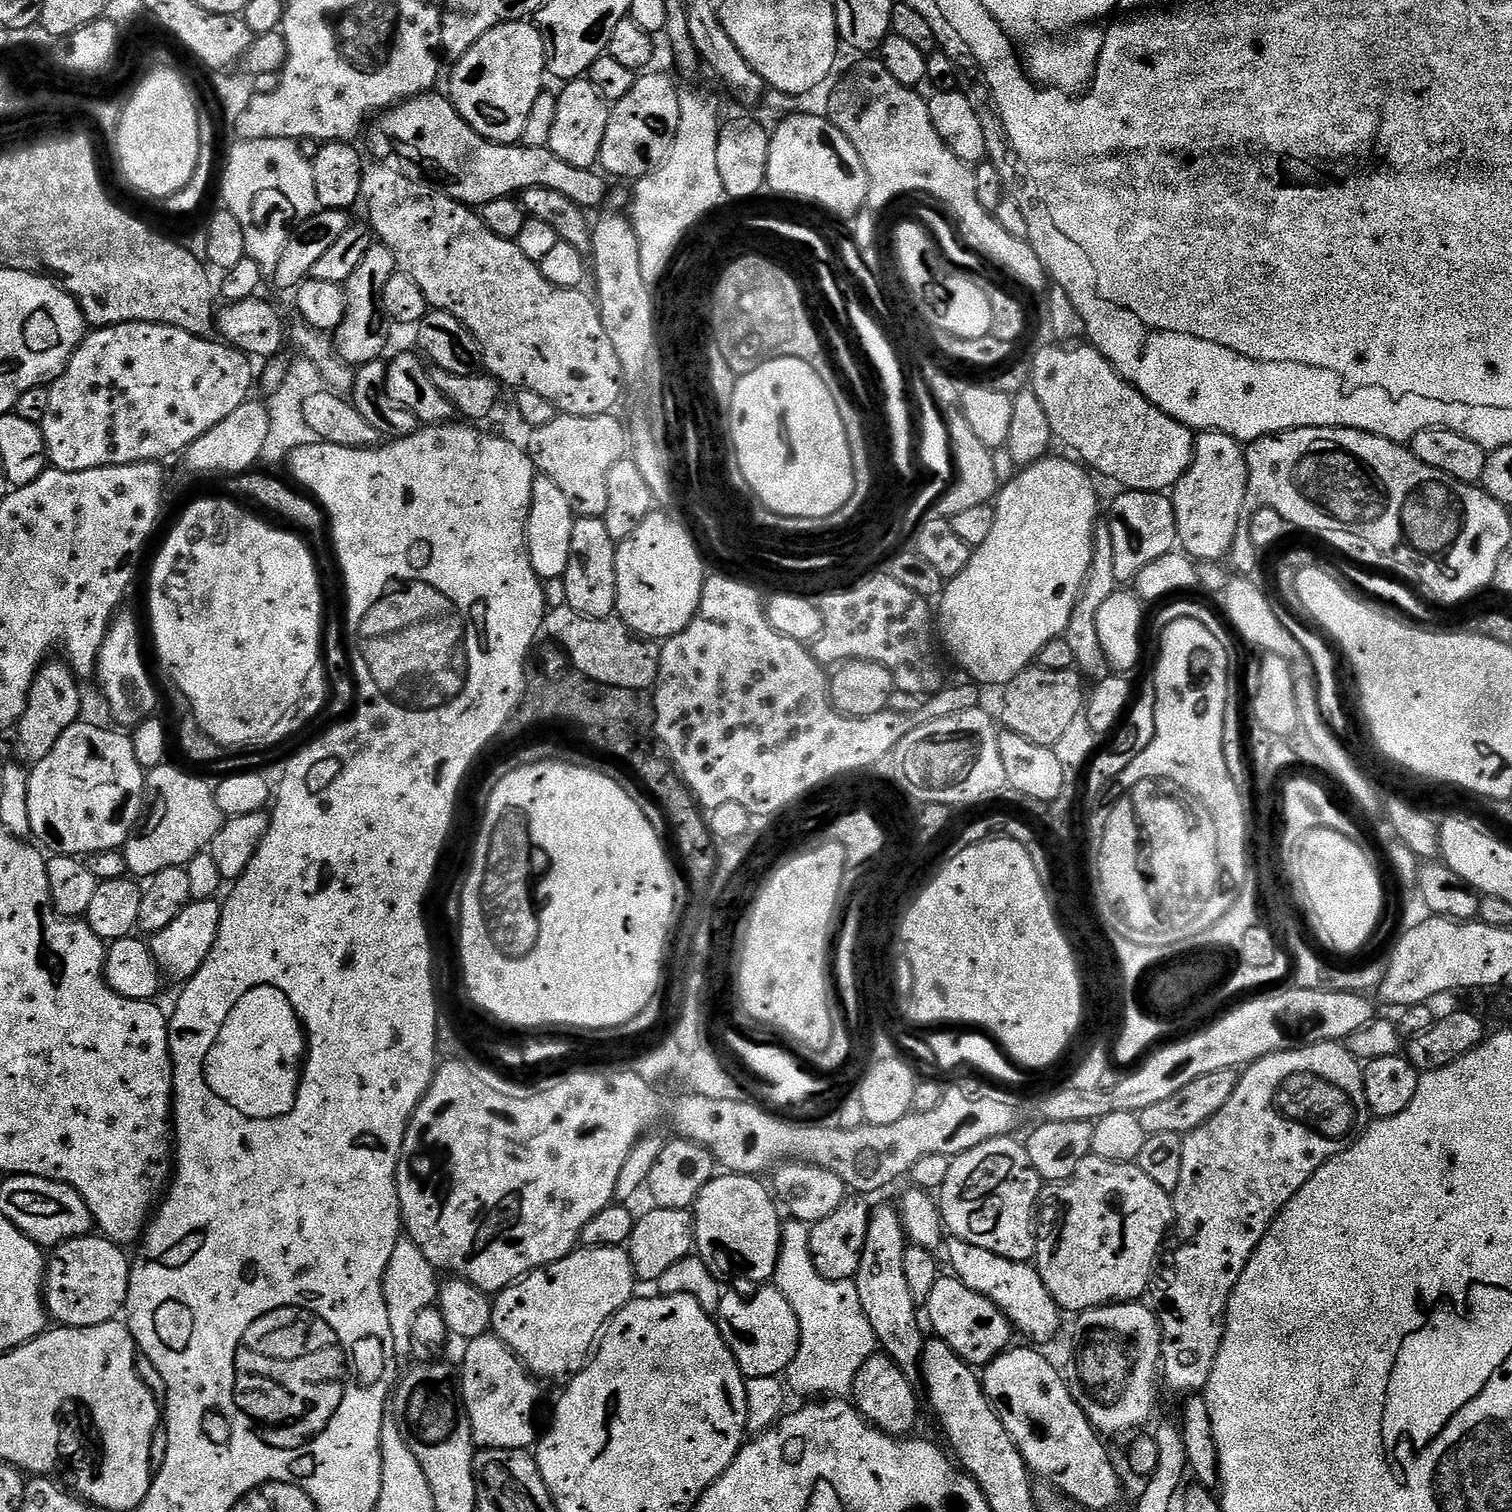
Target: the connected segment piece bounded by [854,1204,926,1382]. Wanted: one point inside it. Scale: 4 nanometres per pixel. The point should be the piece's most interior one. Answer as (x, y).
(880, 1279)

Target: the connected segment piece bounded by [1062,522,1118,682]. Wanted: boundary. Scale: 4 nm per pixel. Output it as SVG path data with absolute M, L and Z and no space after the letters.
M1097 523L1096 533L1092 535L1092 561L1088 577L1084 579L1084 586L1080 589L1080 597L1076 600L1074 610L1070 614L1068 629L1064 631L1063 640L1070 642L1074 650L1076 668L1081 676L1089 681L1103 680L1109 671L1106 654L1102 654L1102 642L1098 642L1098 610L1102 610L1106 598L1110 598L1118 591L1118 581L1114 574L1114 542L1110 542L1110 530L1107 523Z

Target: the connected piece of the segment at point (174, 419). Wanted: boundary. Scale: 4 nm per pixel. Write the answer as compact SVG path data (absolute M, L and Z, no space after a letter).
M130 322L129 324L115 324L109 328L97 328L89 331L82 343L74 350L66 370L48 388L50 403L46 410L46 418L43 422L44 441L48 451L48 463L58 470L67 472L81 472L82 470L94 470L106 466L126 466L127 464L141 464L142 462L167 461L167 456L176 456L187 453L189 446L202 434L214 430L222 418L230 418L238 406L249 403L248 391L254 388L254 372L252 376L253 361L245 354L233 348L231 344L217 342L212 338L195 336L181 328L175 328L169 324L147 324L146 322Z

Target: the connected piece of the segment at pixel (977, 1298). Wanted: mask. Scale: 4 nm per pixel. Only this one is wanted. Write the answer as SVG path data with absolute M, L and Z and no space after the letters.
M951 1274L941 1275L940 1280L934 1282L926 1311L928 1320L936 1331L933 1333L970 1365L983 1366L990 1363L995 1356L1008 1351L1013 1343L1014 1329L1006 1313Z

